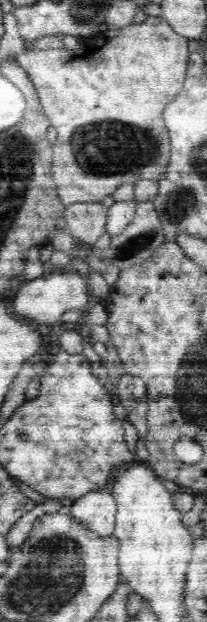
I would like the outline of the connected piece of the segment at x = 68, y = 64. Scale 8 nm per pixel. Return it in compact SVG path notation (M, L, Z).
M148 16L142 23L129 24L122 28L98 31L94 35L80 40L77 50L61 49L26 49L22 55L16 57L21 69L31 78L37 90L44 114L49 118L50 125L57 131L57 141L52 145L52 178L56 183L59 199L64 206L79 202L101 202L105 195L111 195L117 187L126 183L136 183L139 180L153 180L158 182L167 175L167 163L171 155L171 144L167 126L163 121L163 111L167 103L183 89L185 75L190 56L187 39L179 35L161 16Z

